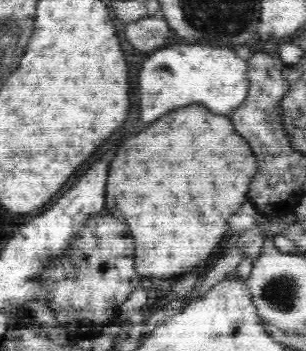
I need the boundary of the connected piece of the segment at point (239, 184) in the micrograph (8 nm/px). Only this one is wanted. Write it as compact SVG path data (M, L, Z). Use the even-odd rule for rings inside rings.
M188 105L154 121L146 131L126 139L128 151L116 151L108 173L106 207L112 215L128 219L135 249L135 270L142 277L170 277L185 273L208 259L228 227L228 219L246 201L250 181L257 172L256 157L248 142L236 135L231 119L210 113L204 105Z

